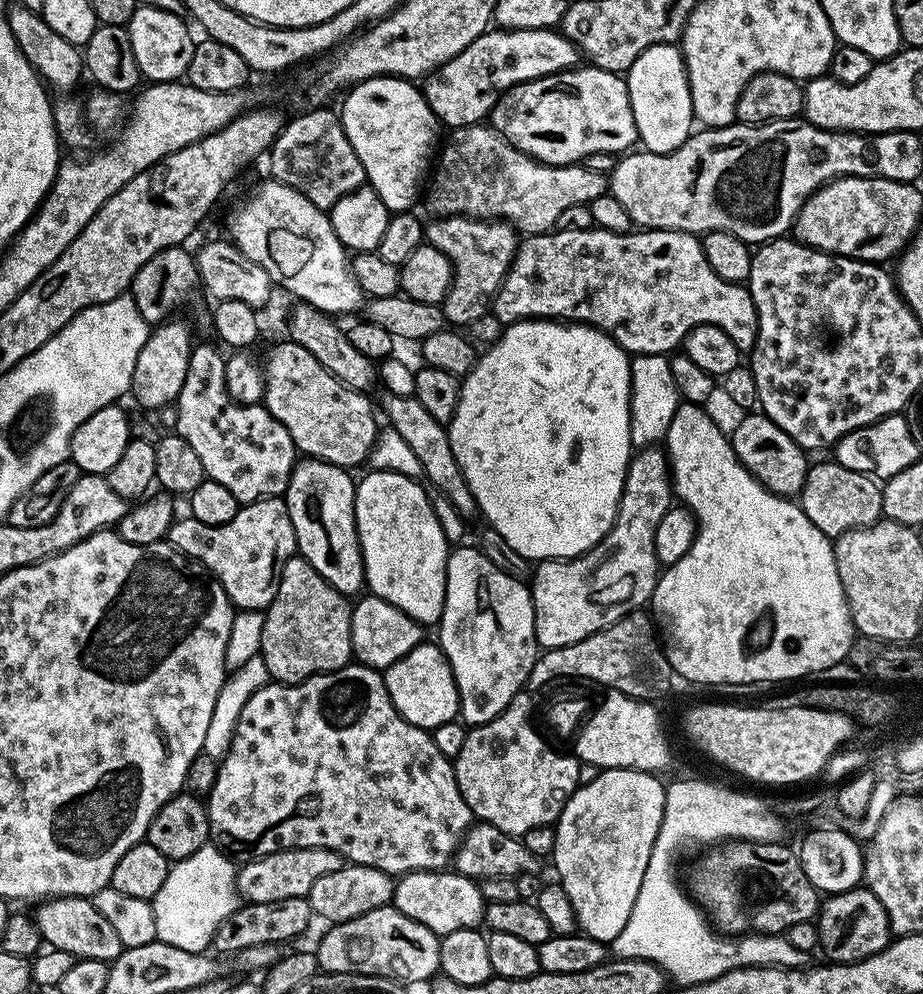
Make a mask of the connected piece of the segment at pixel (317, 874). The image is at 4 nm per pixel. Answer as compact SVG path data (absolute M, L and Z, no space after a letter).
M287 848L274 854L266 854L257 860L239 865L236 873L236 891L247 903L278 902L282 898L307 896L310 886L325 874L342 870L346 861L342 854L325 848Z

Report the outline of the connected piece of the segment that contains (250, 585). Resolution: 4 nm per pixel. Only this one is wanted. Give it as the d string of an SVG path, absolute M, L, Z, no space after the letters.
M278 496L241 506L234 518L222 526L206 526L185 518L167 529L166 540L183 556L207 568L222 590L226 590L233 605L246 612L259 612L274 602L282 566L297 551L288 503Z

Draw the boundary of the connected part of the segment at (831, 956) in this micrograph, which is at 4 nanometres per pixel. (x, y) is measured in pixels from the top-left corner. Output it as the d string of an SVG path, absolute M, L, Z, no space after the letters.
M857 886L842 893L825 895L814 917L824 960L834 964L853 964L887 948L894 933L886 906L874 898L867 886Z

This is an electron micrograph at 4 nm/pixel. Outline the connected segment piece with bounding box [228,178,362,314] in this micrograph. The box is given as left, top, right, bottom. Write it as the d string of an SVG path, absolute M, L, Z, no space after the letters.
M265 178L233 214L228 228L232 231L231 243L250 262L258 262L277 289L285 288L297 301L329 314L361 307L362 293L352 276L350 256L338 234L334 234L331 215L314 206L310 198L302 198L298 190Z

